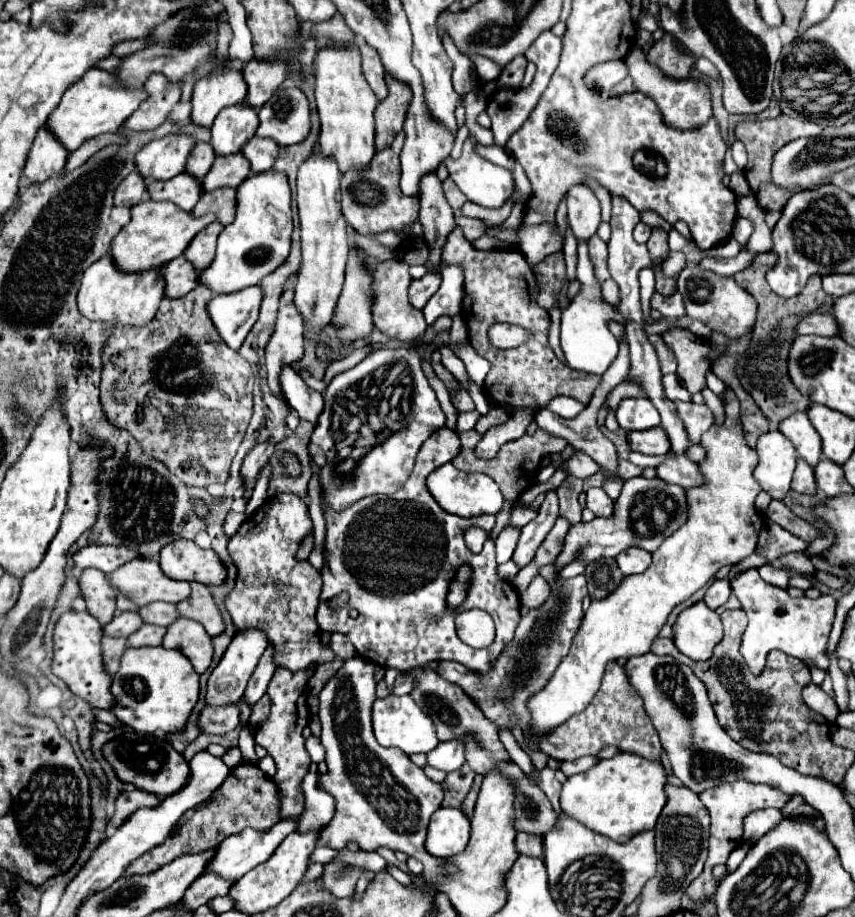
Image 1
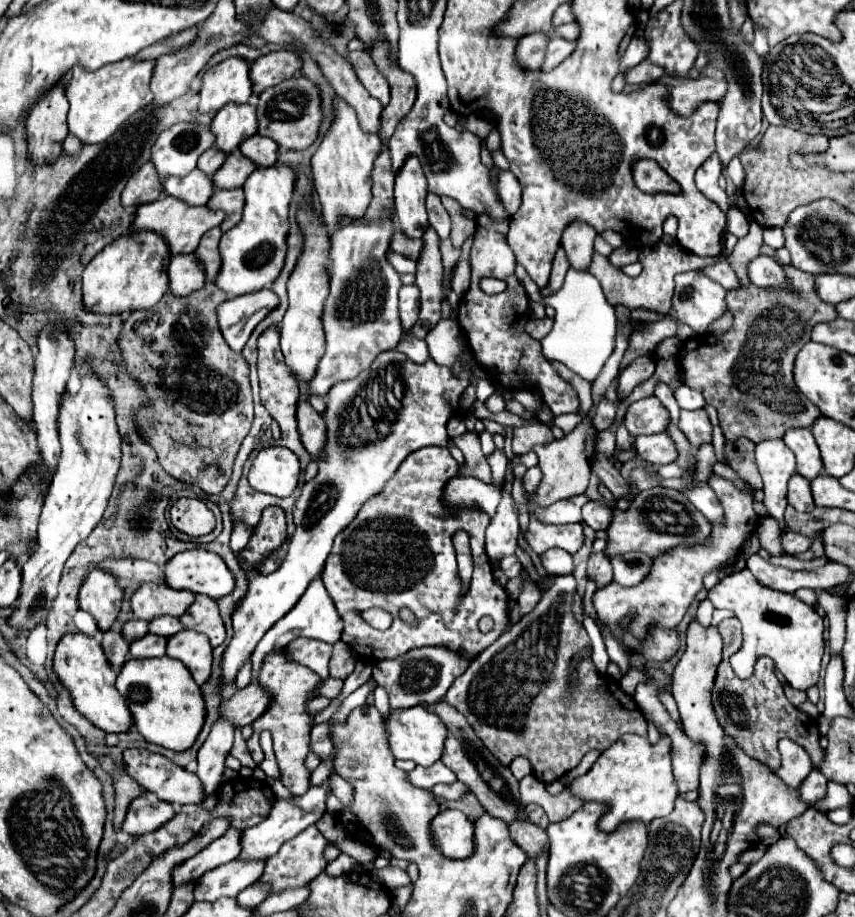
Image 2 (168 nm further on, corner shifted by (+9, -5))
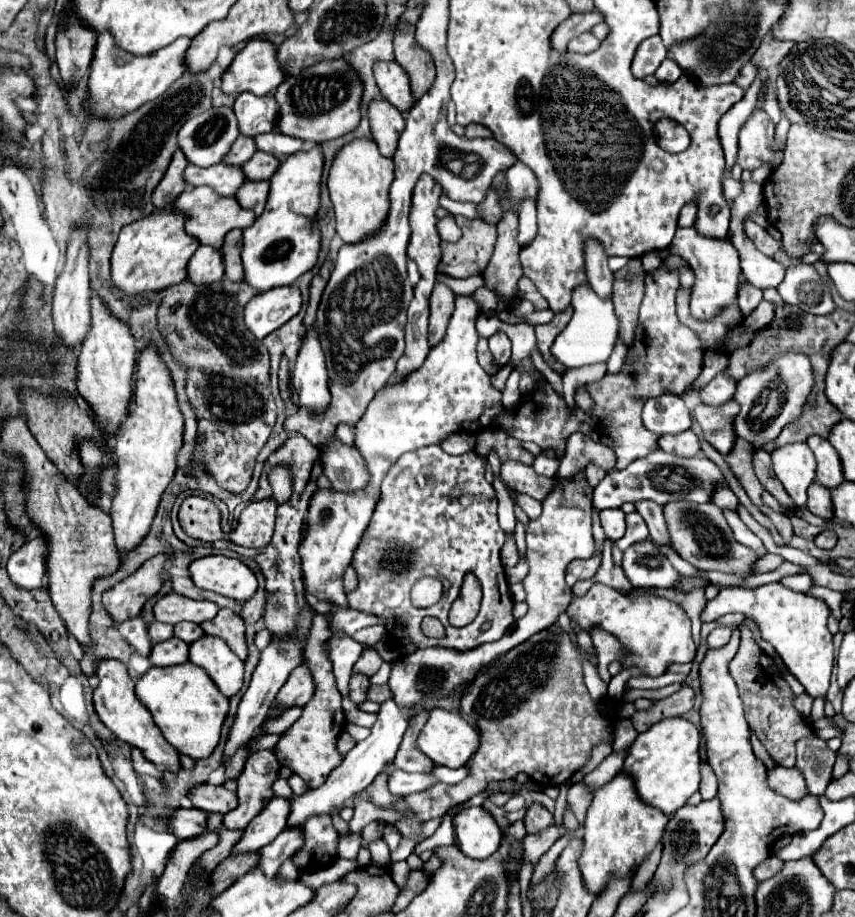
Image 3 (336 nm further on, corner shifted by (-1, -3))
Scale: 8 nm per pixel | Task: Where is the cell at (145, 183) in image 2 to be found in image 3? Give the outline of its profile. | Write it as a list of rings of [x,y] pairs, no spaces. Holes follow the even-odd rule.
[[[177,149],[163,181],[157,185],[157,189],[153,193],[153,205],[155,207],[159,207],[159,209],[171,207],[175,203],[175,199],[187,189],[187,183],[183,179],[183,169],[185,167],[187,167],[187,159],[185,159],[183,151]]]

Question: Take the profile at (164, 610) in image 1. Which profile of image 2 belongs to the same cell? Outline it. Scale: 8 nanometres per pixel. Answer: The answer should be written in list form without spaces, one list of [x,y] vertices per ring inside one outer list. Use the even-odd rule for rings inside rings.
[[[161,615],[161,617],[155,617],[155,619],[149,621],[149,633],[155,633],[155,635],[171,637],[171,635],[179,633],[179,629],[183,629],[183,625],[179,623],[177,617]]]

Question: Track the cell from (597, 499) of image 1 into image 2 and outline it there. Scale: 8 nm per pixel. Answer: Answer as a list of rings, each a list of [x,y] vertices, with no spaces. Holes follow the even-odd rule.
[[[589,501],[583,505],[583,521],[595,529],[605,531],[611,523],[611,507],[605,501]]]

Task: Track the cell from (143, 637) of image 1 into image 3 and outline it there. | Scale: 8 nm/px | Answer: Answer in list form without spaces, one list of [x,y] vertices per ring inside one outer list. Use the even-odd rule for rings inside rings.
[[[173,637],[165,643],[157,643],[149,655],[151,663],[155,667],[169,667],[169,665],[181,665],[189,661],[189,645],[185,641]]]

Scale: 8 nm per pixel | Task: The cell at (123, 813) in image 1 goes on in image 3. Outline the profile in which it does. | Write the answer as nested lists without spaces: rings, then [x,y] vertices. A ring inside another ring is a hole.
[[[177,809],[169,819],[169,827],[183,839],[199,837],[207,831],[207,813],[201,809]]]

